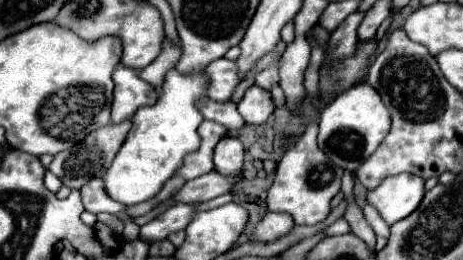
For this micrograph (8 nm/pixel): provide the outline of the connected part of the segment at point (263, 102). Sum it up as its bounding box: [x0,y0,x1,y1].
[238,86,274,124]

